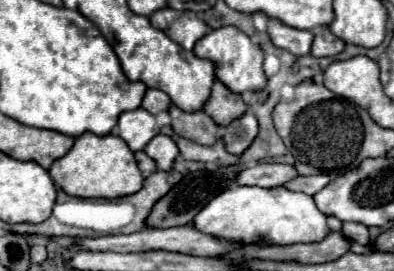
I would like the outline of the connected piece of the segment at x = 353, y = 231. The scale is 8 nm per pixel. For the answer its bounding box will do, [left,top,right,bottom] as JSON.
[342,223,370,245]

